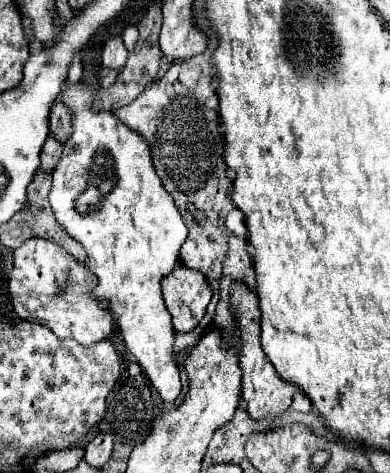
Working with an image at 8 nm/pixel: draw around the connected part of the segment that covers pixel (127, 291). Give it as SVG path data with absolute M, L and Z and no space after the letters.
M81 80L75 84L65 82L65 90L61 92L59 100L73 114L73 134L65 142L63 156L53 170L49 202L57 222L87 250L87 266L99 278L95 296L109 302L109 310L117 320L127 350L139 360L139 366L161 394L163 402L175 402L175 398L181 394L179 368L171 350L175 330L161 298L159 282L177 266L179 248L187 238L187 226L173 204L171 194L163 188L161 178L155 174L149 142L143 138L143 134L125 126L111 110L95 110L93 102L97 90L97 86L83 84Z

